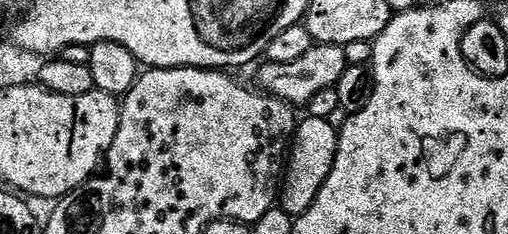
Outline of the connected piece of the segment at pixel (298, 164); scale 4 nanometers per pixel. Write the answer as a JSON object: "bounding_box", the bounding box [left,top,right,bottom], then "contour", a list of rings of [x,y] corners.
{"bounding_box":[278,117,340,216],"contour":[[[305,117],[296,127],[292,136],[290,149],[286,155],[286,169],[282,174],[282,185],[278,191],[279,209],[287,214],[299,216],[314,204],[318,192],[322,192],[322,184],[326,184],[326,176],[334,168],[334,160],[338,152],[340,136],[337,127],[327,118]]]}

